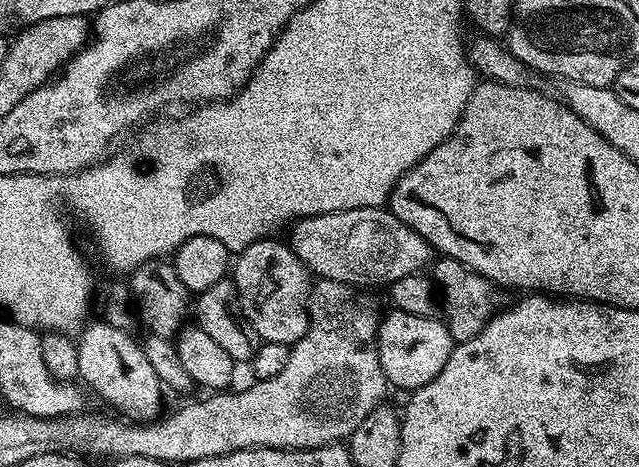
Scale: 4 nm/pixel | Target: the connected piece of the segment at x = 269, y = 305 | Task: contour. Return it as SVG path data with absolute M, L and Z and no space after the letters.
M266 237L256 239L247 249L243 249L236 256L231 267L231 278L237 286L239 301L247 321L253 326L253 332L258 340L266 343L298 343L303 333L309 327L309 293L311 290L311 272L309 268L295 257L288 242L276 243L276 238Z

